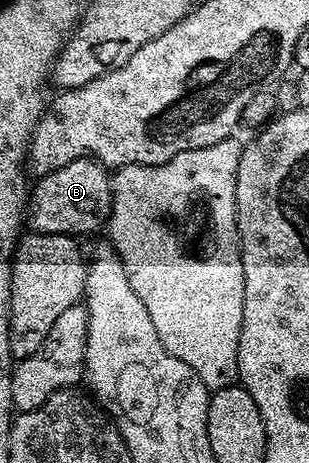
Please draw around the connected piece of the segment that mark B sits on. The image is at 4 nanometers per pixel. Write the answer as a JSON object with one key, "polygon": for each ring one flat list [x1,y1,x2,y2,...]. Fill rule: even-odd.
{"polygon":[[95,160,69,162,69,166,34,181,29,196,30,231,83,238,86,232,95,232,110,221,114,193,112,173,104,165]]}

